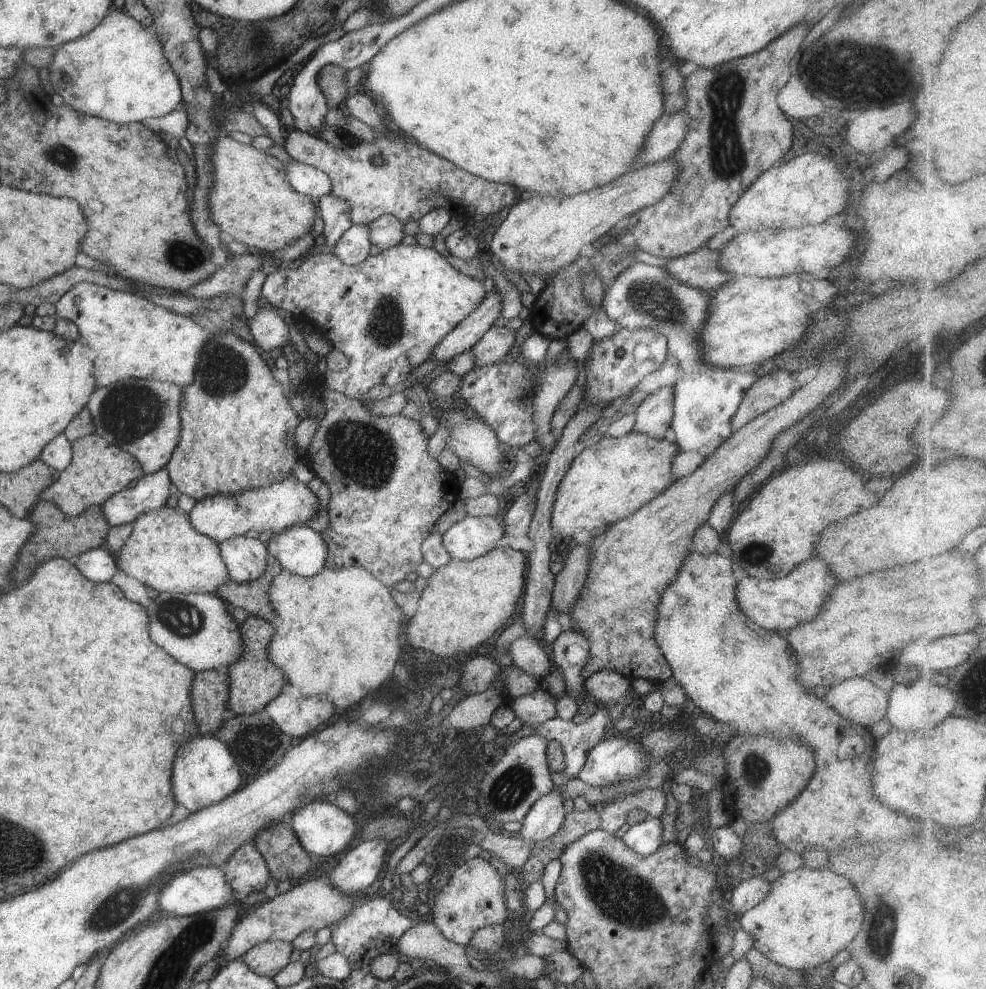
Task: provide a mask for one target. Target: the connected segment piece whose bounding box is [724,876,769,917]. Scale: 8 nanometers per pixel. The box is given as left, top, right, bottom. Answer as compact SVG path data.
M760 876L752 877L731 887L731 891L732 894L729 900L724 901L724 905L732 917L740 916L767 896L769 883Z

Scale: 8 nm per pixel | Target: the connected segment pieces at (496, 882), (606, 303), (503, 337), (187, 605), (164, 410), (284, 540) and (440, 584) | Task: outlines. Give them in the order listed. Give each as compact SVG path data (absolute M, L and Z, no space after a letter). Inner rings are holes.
M470 852L463 857L457 867L453 868L447 884L437 892L433 908L428 916L441 932L441 936L465 947L481 926L501 925L511 917L506 906L503 884L501 874L491 864Z
M635 261L613 280L604 292L603 310L609 320L622 328L651 328L661 332L667 340L666 354L672 356L680 368L680 377L673 386L672 419L670 428L679 451L695 450L704 458L731 433L730 418L745 391L755 382L753 371L733 372L704 361L700 345L702 324L709 312L713 292L677 282L663 267L647 266Z
M505 323L500 326L491 326L471 348L474 366L495 364L502 360L515 344L515 334Z
M159 592L144 608L149 620L148 634L161 650L191 671L212 670L217 666L227 667L227 664L237 660L237 656L241 654L241 636L238 625L229 618L226 607L215 594Z
M129 377L123 382L95 387L85 407L94 424L93 433L134 456L141 474L147 475L165 467L177 444L180 431L179 398L181 392L175 384L149 379L131 380Z
M304 525L289 526L272 534L265 544L266 553L290 574L309 577L324 568L326 544L319 533Z
M506 542L494 547L490 552L473 560L451 560L432 572L427 578L427 585L417 599L417 610L410 619L405 618L405 634L409 645L414 649L429 651L441 658L455 656L461 652L476 648L486 641L498 628L501 628L517 606L523 590L523 573L526 560L521 552L511 550Z

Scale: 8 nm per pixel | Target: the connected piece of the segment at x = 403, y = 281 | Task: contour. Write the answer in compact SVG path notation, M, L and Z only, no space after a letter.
M401 244L379 252L377 256L368 255L365 260L359 262L359 264L355 264L355 266L345 266L345 264L342 264L332 253L309 255L306 259L302 258L301 266L297 266L295 270L276 270L271 274L267 274L261 286L261 300L264 303L273 306L277 310L288 313L297 321L316 330L331 344L332 349L341 352L342 355L349 360L349 366L345 368L345 370L341 370L341 372L331 373L324 371L324 379L328 389L337 390L337 392L347 394L347 396L353 398L356 398L358 394L367 393L373 386L379 384L385 384L397 390L398 388L402 388L405 384L410 383L412 381L413 368L419 366L422 362L425 362L425 360L428 360L433 346L435 346L449 330L453 330L459 322L462 322L469 312L473 312L481 303L481 300L484 300L485 296L486 292L484 291L481 281L465 276L465 274L461 274L461 272L455 270L455 268L434 249L419 245L403 246Z

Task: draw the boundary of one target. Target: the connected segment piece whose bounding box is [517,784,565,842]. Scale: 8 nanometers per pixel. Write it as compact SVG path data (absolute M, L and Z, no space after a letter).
M554 784L554 788L547 795L541 796L529 808L520 821L521 827L517 830L521 840L527 842L545 840L560 828L565 816L561 788L563 786Z

